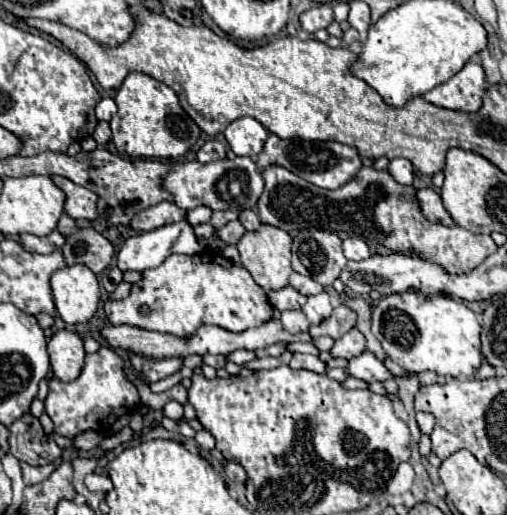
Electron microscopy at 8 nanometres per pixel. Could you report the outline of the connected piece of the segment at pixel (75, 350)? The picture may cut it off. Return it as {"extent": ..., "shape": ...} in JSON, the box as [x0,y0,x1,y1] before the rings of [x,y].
{"extent":[49,329,83,381],"shape":[[[61,329],[49,339],[51,369],[61,381],[75,381],[83,369],[83,341],[77,333]]]}

